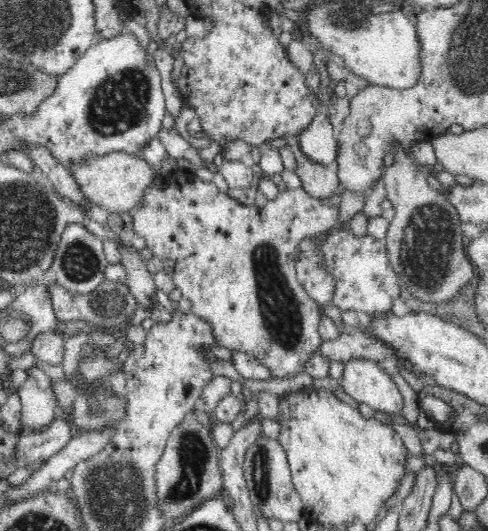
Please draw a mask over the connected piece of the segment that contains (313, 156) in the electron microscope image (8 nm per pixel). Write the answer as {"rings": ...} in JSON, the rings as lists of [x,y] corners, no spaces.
{"rings":[[[316,113],[309,127],[297,135],[299,150],[317,164],[332,165],[337,157],[337,140],[329,116]]]}

